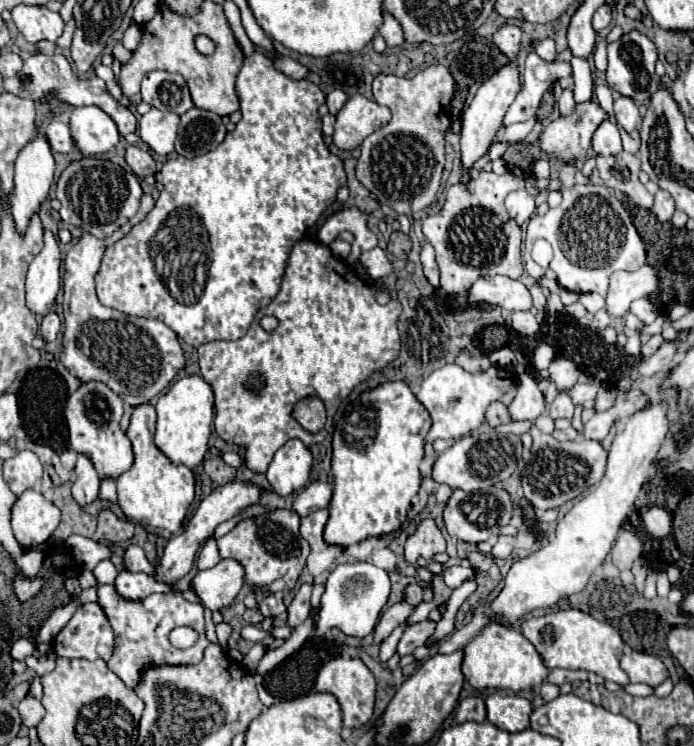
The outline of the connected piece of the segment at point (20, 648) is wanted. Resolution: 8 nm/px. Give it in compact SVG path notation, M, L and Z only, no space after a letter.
M18 639L14 645L12 645L12 657L14 659L20 659L20 661L24 661L28 655L32 655L34 653L34 649L36 649L36 645L34 643L30 643L28 639Z

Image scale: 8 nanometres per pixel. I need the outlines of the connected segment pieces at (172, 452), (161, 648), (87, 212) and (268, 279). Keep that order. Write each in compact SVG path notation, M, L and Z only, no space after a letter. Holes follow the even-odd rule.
M182 377L178 379L170 391L158 399L158 427L156 427L156 447L170 459L174 465L186 465L194 469L208 451L208 439L212 433L214 419L214 395L210 385L198 377Z
M100 585L98 587L98 603L104 609L114 635L116 635L116 647L112 657L106 661L108 669L114 671L128 689L136 689L140 683L140 677L144 671L152 667L164 667L164 665L196 665L204 657L204 649L210 645L204 631L204 611L198 603L188 603L180 591L174 593L152 593L142 601L130 601L118 595L114 585ZM178 625L190 625L198 631L196 645L188 649L176 649L168 635Z
M82 157L78 161L72 161L62 171L56 187L56 197L62 203L60 217L64 223L106 239L136 213L142 197L142 187L132 171L126 171L120 165L98 157Z
M252 53L244 59L244 65L242 65L242 69L236 77L236 93L238 93L238 99L240 99L242 119L234 127L234 131L230 131L226 135L226 139L214 151L208 151L208 153L204 153L196 159L172 157L164 163L164 167L160 171L164 191L160 193L160 197L156 201L156 207L146 215L144 221L134 225L128 235L124 235L114 245L106 247L100 271L96 273L96 295L98 295L102 305L118 309L118 311L122 311L126 315L132 315L132 317L160 319L184 343L188 343L192 347L200 347L202 343L216 341L216 339L236 341L236 339L240 339L248 333L250 323L254 321L254 315L258 313L262 303L266 307L276 297L276 293L280 291L282 275L286 271L288 257L290 257L290 251L292 251L294 243L300 241L302 235L306 233L306 229L312 227L318 221L318 217L324 213L324 209L328 205L332 205L332 201L336 199L338 187L346 185L346 173L344 173L342 161L328 151L328 147L324 145L324 139L322 139L318 107L324 103L324 93L318 85L314 85L308 79L292 79L292 77L284 75L282 71L278 71L274 67L274 61L270 57L266 57L264 53Z

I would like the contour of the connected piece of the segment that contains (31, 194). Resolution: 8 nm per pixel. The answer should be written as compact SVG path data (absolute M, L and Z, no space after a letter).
M40 131L36 133L18 153L16 163L14 163L14 187L8 193L8 207L10 207L10 215L14 219L14 229L16 233L24 235L32 217L38 213L40 205L46 201L50 185L54 181L54 155L50 149L50 143L46 139L46 135Z

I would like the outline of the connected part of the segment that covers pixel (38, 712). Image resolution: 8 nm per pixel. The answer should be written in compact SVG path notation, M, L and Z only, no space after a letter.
M30 693L22 699L18 711L20 711L22 723L24 723L26 727L34 727L34 725L38 725L40 719L44 717L44 705L42 705L42 701L36 699L36 697L32 697Z

